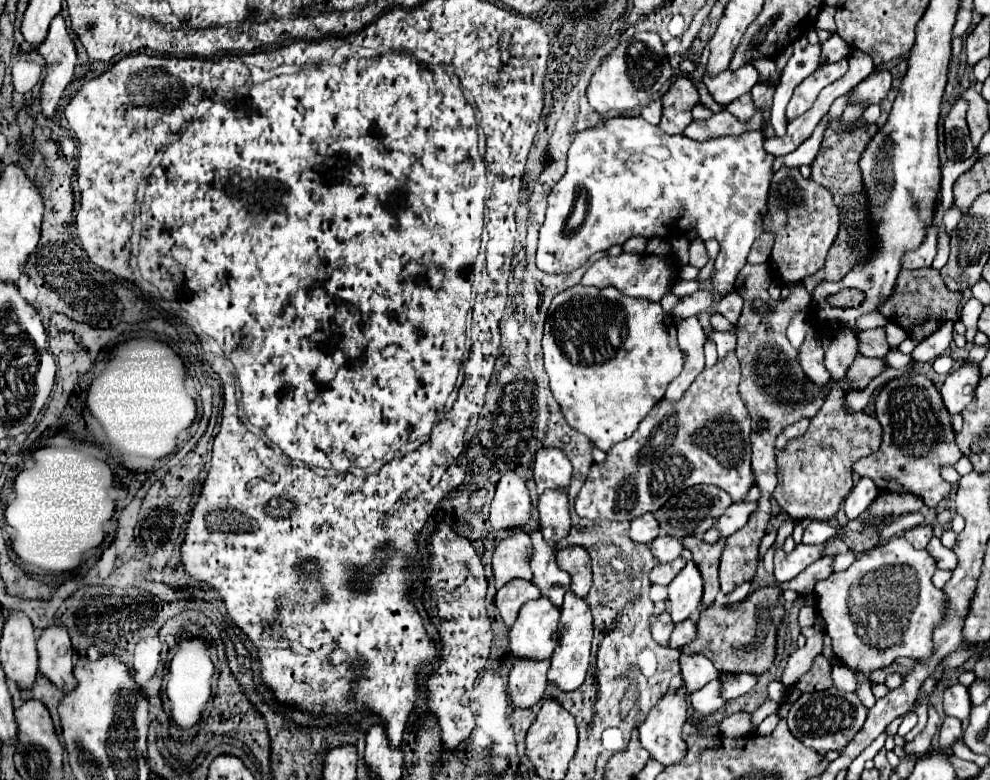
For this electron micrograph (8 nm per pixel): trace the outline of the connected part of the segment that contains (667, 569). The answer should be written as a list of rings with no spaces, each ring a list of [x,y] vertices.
[[[682,558],[674,560],[674,562],[668,562],[668,564],[656,564],[656,566],[652,568],[652,572],[650,572],[650,582],[652,582],[652,584],[662,584],[662,586],[666,586],[666,584],[670,584],[670,582],[676,578],[676,574],[678,574],[684,566],[686,566],[686,560],[682,560]]]

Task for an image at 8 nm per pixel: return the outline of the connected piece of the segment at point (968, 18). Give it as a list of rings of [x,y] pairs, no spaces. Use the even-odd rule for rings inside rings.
[[[964,2],[962,8],[958,10],[958,18],[956,18],[956,26],[954,26],[954,36],[962,36],[972,22],[972,4]]]

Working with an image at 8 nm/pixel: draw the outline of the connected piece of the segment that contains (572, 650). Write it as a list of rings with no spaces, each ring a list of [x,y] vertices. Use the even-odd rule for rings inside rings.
[[[568,592],[564,598],[564,604],[560,608],[560,624],[558,634],[560,642],[556,644],[556,650],[550,658],[550,670],[548,670],[548,684],[558,686],[562,692],[572,692],[582,686],[588,662],[590,662],[590,642],[592,642],[592,612],[588,604],[578,598],[574,592]]]

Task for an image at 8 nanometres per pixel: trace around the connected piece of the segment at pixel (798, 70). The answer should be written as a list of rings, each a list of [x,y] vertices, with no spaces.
[[[800,38],[794,42],[794,54],[788,60],[786,68],[782,70],[780,84],[776,86],[774,92],[774,106],[772,106],[772,116],[770,122],[776,130],[778,136],[786,134],[786,104],[790,102],[790,96],[806,76],[810,76],[820,64],[820,48],[810,44],[808,38]]]

